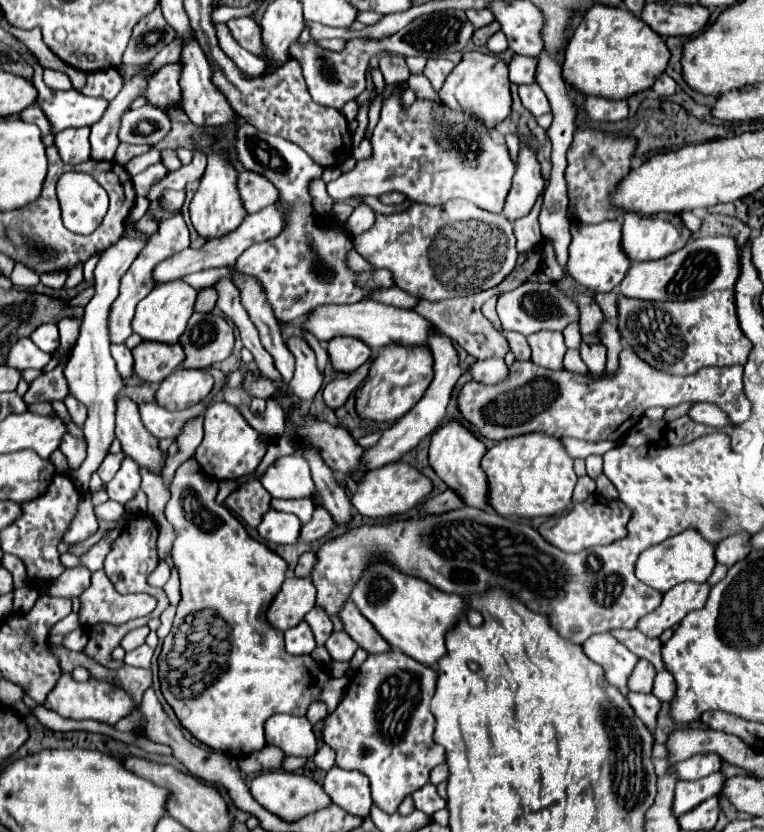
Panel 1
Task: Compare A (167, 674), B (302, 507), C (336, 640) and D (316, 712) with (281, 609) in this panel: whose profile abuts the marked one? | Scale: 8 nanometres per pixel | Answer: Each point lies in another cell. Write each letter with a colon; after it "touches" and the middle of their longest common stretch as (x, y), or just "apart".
A: touches (269, 607)
B: apart
C: apart
D: apart

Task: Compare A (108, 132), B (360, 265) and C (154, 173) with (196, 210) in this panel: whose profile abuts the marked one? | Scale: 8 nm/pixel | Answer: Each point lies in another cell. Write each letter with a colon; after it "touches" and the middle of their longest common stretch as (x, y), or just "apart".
A: apart
B: apart
C: apart

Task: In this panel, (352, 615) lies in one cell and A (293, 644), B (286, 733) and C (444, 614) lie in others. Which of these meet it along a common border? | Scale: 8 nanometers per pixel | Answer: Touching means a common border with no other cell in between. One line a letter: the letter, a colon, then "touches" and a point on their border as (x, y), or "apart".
A: apart
B: apart
C: touches (369, 622)

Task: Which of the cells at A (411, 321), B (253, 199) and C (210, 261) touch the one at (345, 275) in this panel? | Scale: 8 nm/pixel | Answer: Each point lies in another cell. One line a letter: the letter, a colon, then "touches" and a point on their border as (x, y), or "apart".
A: touches (338, 303)
B: touches (268, 181)
C: touches (265, 239)

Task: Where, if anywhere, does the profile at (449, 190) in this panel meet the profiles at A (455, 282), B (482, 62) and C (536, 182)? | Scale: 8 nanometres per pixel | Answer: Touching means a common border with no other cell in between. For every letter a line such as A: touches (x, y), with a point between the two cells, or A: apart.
A: touches (460, 199)
B: touches (465, 112)
C: touches (510, 187)

